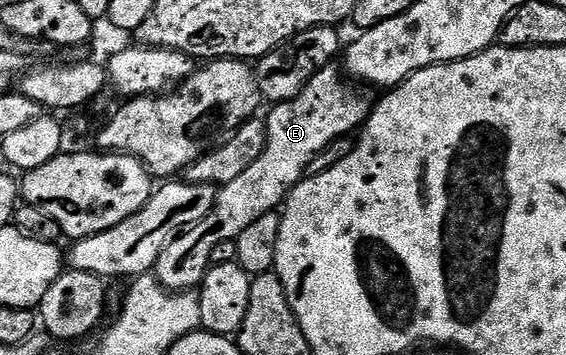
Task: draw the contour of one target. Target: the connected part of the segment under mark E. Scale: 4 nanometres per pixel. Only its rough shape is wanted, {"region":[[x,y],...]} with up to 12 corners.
{"region":[[338,66],[265,115],[265,153],[175,236],[153,274],[198,288],[216,245],[278,212],[373,99]]}

